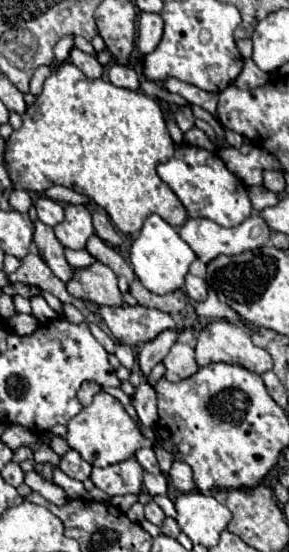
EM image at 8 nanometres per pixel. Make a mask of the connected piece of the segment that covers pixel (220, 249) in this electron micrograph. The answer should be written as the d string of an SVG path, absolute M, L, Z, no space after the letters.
M254 214L248 220L244 220L244 224L238 224L236 228L224 228L220 224L212 224L212 220L192 220L190 218L190 220L186 220L186 224L178 232L180 232L180 236L184 236L184 240L188 240L188 246L196 252L196 256L204 264L208 264L220 254L236 256L240 252L264 246L268 242L268 236L272 230L264 224L264 220L258 214Z

